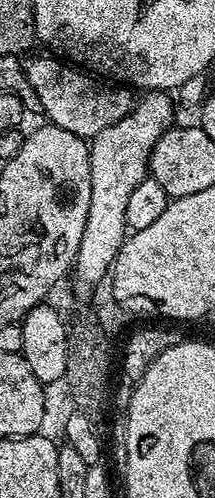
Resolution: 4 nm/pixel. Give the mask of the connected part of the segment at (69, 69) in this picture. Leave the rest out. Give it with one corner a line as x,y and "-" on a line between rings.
47,53
43,55
30,63
28,61
24,70
31,87
41,100
43,115
52,126
66,129
75,136
92,139
102,129
127,116
134,108
135,97
132,97
134,94
128,88
115,88
102,78
90,75
86,70
58,56

